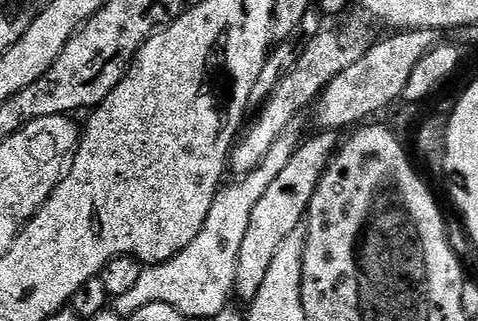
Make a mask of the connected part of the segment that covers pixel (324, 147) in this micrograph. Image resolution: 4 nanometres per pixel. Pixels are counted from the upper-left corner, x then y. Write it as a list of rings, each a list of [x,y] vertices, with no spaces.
[[[322,130],[319,136],[303,139],[298,145],[296,154],[284,171],[268,185],[267,192],[260,197],[260,202],[252,210],[252,219],[248,222],[248,231],[240,245],[240,258],[236,266],[236,282],[234,291],[237,299],[249,302],[256,298],[260,285],[264,283],[264,277],[268,274],[272,258],[280,250],[280,245],[288,234],[299,231],[303,227],[306,212],[310,209],[312,194],[316,194],[316,186],[324,174],[324,170],[330,165],[330,159],[338,151],[340,136],[334,130]]]

